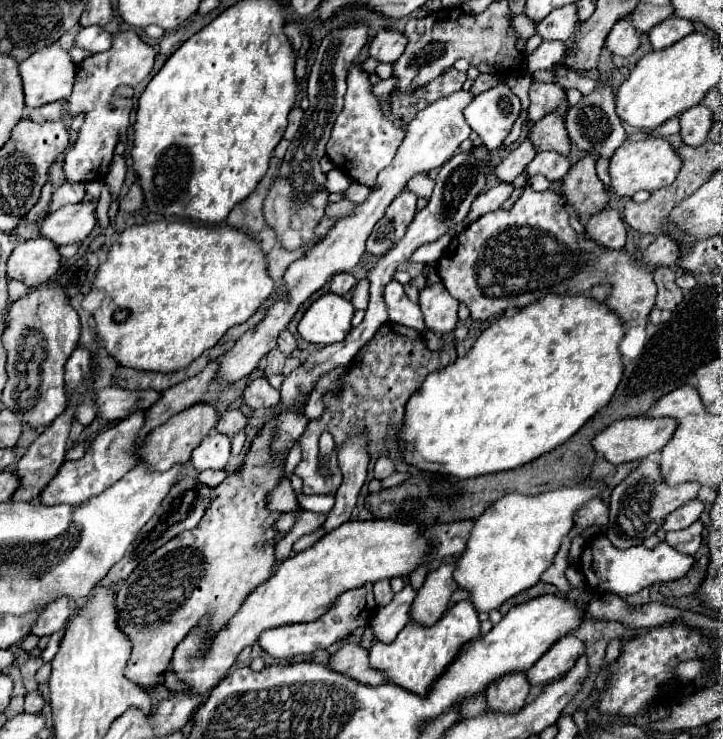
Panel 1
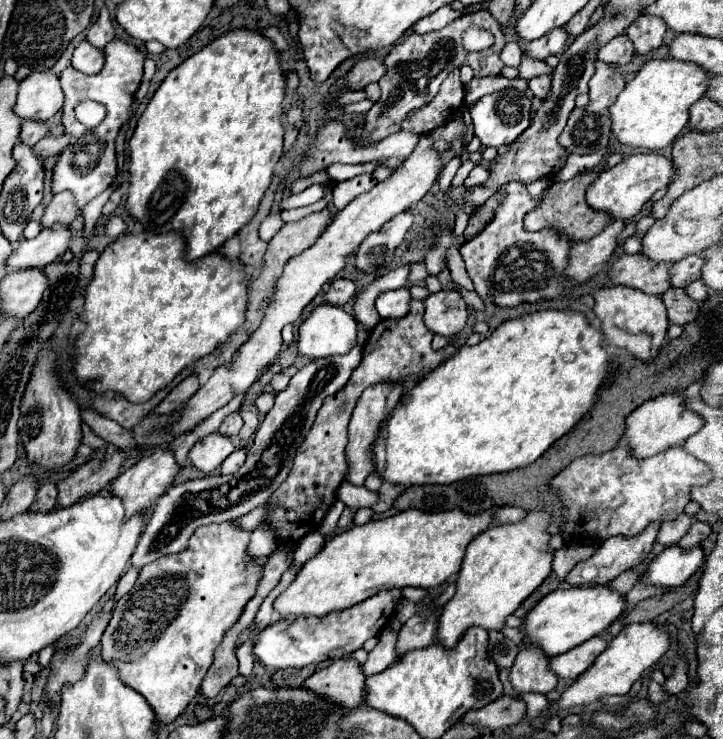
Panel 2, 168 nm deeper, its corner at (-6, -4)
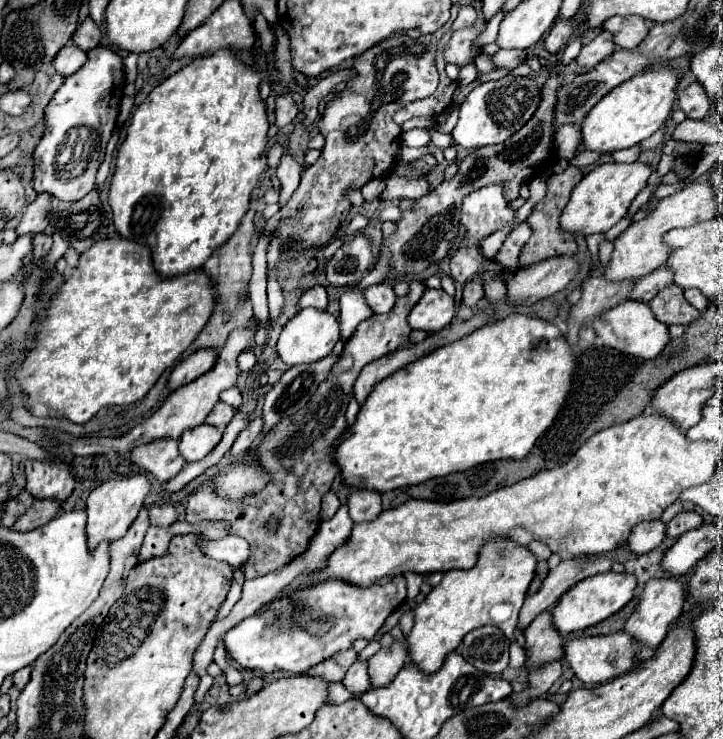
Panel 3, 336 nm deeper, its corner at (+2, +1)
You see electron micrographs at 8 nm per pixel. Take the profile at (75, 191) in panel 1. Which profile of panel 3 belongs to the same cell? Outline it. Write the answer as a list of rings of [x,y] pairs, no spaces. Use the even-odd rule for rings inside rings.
[[[40,193],[34,203],[30,203],[24,211],[20,225],[16,227],[18,235],[26,233],[40,233],[50,225],[50,211],[52,211],[52,195]]]

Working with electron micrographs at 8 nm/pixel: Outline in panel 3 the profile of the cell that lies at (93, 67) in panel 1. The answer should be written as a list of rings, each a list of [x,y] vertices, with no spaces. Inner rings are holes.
[[[102,45],[90,49],[86,65],[64,79],[62,87],[46,105],[46,133],[34,151],[36,193],[50,193],[60,201],[74,203],[94,189],[96,171],[104,161],[104,149],[120,111],[124,85],[122,57]]]

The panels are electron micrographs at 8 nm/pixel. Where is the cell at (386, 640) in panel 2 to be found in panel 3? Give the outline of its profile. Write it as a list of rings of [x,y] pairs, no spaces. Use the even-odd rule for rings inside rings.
[[[358,659],[352,663],[352,667],[346,673],[346,679],[342,681],[350,691],[366,691],[370,687],[370,675],[368,675],[368,659]]]

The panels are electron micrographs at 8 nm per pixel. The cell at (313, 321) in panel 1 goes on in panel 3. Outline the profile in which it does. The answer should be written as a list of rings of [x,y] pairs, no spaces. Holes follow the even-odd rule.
[[[302,309],[284,325],[276,349],[280,359],[292,367],[300,363],[314,363],[316,359],[326,357],[328,353],[332,353],[338,339],[340,339],[340,321],[334,315],[318,309]]]

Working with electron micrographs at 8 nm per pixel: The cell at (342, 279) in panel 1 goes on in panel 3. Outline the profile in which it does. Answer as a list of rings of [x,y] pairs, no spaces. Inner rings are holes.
[[[316,285],[312,289],[308,289],[300,301],[298,301],[300,307],[314,307],[314,309],[326,309],[328,307],[328,293],[326,293],[326,287],[324,285]]]

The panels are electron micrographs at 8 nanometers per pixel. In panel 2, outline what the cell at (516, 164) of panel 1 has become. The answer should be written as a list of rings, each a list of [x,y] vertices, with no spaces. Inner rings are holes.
[[[480,164],[474,166],[474,170],[468,174],[468,178],[464,180],[464,186],[478,186],[478,184],[484,184],[488,180],[488,170],[482,168]]]

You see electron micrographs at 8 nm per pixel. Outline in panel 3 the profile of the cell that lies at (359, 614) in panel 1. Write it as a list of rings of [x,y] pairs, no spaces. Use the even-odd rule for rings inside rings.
[[[404,575],[396,577],[394,583],[368,589],[356,589],[340,579],[326,579],[316,587],[298,589],[290,597],[280,597],[270,603],[268,609],[262,607],[246,617],[224,635],[224,645],[230,657],[244,669],[260,669],[264,673],[284,669],[300,675],[334,653],[352,647],[356,639],[374,639],[386,617],[396,611],[404,599]]]

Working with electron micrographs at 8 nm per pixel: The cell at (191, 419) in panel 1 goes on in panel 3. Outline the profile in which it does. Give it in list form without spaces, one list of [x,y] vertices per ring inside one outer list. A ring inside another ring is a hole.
[[[134,471],[128,475],[116,475],[112,479],[100,483],[86,501],[88,545],[94,549],[102,539],[108,539],[108,541],[120,539],[128,531],[128,527],[132,525],[132,521],[136,519],[140,509],[144,507],[144,499],[150,493],[150,489],[152,489],[152,485],[148,481],[148,475],[142,471]]]

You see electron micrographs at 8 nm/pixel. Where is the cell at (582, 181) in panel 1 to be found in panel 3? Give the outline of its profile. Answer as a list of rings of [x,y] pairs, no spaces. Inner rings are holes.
[[[568,165],[560,175],[552,175],[548,179],[548,193],[546,197],[532,209],[532,213],[528,215],[528,225],[532,227],[532,237],[530,241],[524,245],[524,251],[522,251],[522,259],[520,263],[522,265],[532,265],[532,263],[538,263],[538,261],[544,261],[548,257],[554,257],[554,255],[574,255],[578,251],[578,245],[576,245],[576,237],[572,231],[564,231],[560,227],[560,213],[562,209],[566,207],[568,199],[570,199],[570,191],[572,187],[582,179],[582,173],[578,167],[574,165]]]

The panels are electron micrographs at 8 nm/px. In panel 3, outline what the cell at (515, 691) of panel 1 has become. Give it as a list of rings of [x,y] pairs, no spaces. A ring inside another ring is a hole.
[[[540,613],[524,631],[524,643],[526,643],[526,665],[524,669],[544,667],[552,661],[562,659],[562,637],[552,627],[550,613]]]

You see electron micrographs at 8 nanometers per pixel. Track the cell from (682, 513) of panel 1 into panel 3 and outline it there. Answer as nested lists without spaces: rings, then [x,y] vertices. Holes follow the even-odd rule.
[[[656,519],[656,521],[640,523],[640,527],[634,527],[626,545],[630,551],[642,555],[656,549],[664,541],[664,537],[666,537],[666,523]]]

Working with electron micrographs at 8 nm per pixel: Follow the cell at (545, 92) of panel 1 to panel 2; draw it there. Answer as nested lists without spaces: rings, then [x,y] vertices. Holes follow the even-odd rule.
[[[550,74],[534,76],[528,84],[530,84],[530,90],[534,92],[534,96],[540,98],[540,100],[544,100],[548,96],[548,90],[550,90]]]

